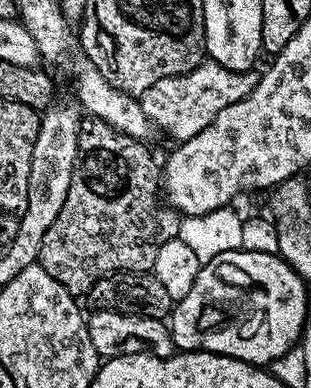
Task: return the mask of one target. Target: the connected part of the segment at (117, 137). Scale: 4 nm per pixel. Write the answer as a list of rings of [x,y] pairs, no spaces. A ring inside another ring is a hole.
[[[81,118],[70,189],[54,225],[50,225],[50,229],[46,229],[46,237],[42,237],[38,260],[40,267],[46,269],[46,273],[50,273],[50,277],[54,277],[54,281],[58,281],[58,285],[65,287],[72,295],[87,296],[101,277],[112,275],[115,271],[151,272],[154,261],[158,261],[158,249],[180,234],[182,216],[162,202],[162,171],[158,159],[156,163],[155,157],[144,147],[147,146],[141,140],[114,129],[106,121]],[[72,227],[92,228],[81,235],[72,235]]]

